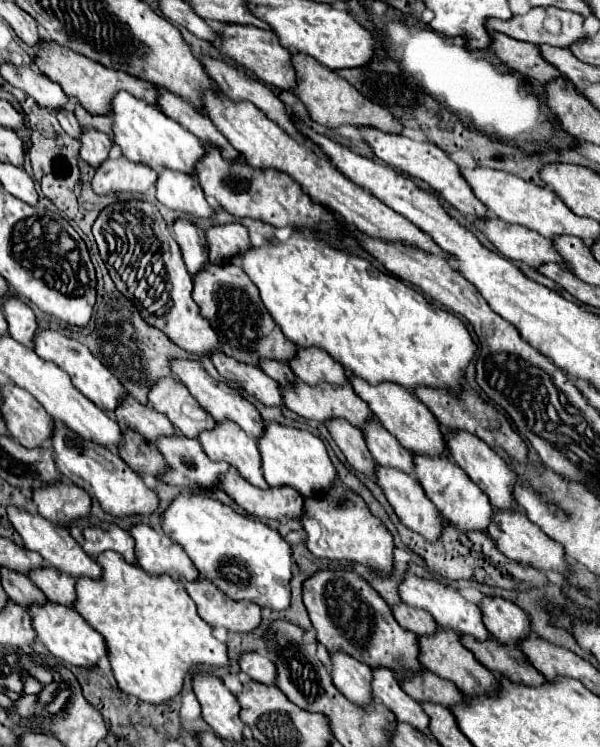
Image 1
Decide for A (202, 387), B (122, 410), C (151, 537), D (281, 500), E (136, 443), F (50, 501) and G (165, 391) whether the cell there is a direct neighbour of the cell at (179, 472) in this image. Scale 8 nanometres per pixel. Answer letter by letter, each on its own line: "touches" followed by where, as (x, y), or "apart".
A: apart
B: touches (166, 436)
C: apart
D: touches (221, 475)
E: touches (163, 458)
F: apart
G: touches (186, 435)

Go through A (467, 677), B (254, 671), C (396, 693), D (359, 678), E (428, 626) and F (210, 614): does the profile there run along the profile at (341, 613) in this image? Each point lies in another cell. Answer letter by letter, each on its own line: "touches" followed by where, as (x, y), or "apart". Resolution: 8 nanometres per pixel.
A: touches (418, 654)
B: apart
C: touches (389, 668)
D: touches (352, 657)
E: touches (400, 624)
F: apart

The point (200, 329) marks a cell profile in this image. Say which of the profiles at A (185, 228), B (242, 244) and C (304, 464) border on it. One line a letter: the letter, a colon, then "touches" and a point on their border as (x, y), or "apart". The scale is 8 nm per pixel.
A: touches (180, 252)
B: apart
C: apart

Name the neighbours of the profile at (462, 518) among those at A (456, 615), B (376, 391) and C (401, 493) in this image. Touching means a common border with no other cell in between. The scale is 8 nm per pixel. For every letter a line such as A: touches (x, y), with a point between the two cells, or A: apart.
A: apart
B: touches (428, 454)
C: touches (428, 497)

